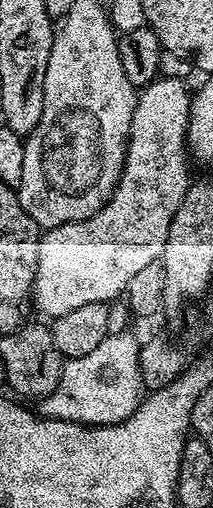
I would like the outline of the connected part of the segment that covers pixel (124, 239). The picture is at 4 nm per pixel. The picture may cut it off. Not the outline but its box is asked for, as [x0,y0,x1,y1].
[33,76,192,320]

